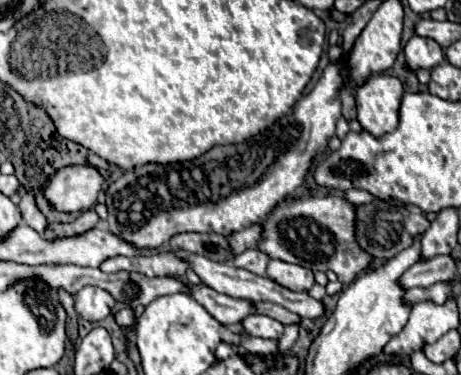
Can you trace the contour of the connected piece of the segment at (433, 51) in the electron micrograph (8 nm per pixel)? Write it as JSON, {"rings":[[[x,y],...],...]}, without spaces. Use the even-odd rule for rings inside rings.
{"rings":[[[413,36],[407,46],[405,46],[405,56],[407,56],[407,64],[417,70],[417,68],[433,68],[437,64],[441,64],[445,60],[443,56],[443,48],[429,38],[421,38],[421,36]]]}

